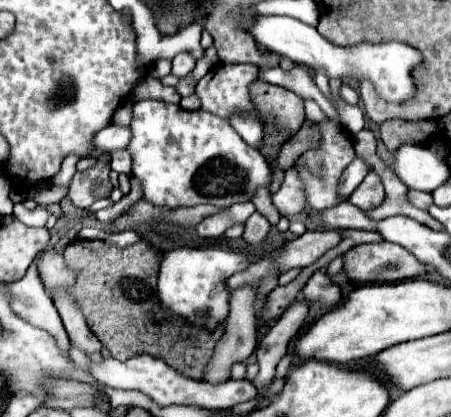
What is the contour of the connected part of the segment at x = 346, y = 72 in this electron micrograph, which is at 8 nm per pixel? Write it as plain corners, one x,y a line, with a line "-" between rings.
259,17
251,25
253,37
265,45
267,49
289,57
295,65
305,65
309,69
323,69
329,79
355,79
355,81
369,81
373,83
379,97
387,103
405,103
417,93
417,85
411,77
411,71
423,63
423,57
417,49
405,43
359,43
351,47
335,47
325,37
319,35
315,27
309,27
293,17

